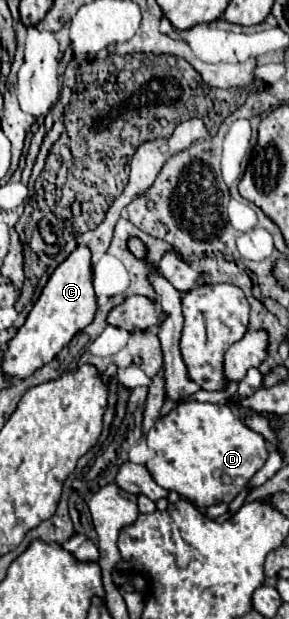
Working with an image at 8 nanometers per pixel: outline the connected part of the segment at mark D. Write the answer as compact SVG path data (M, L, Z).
M198 401L178 405L172 415L158 419L148 431L146 443L154 451L146 463L154 481L168 491L178 491L196 507L210 507L218 501L230 503L268 457L264 437L244 427L230 407Z

